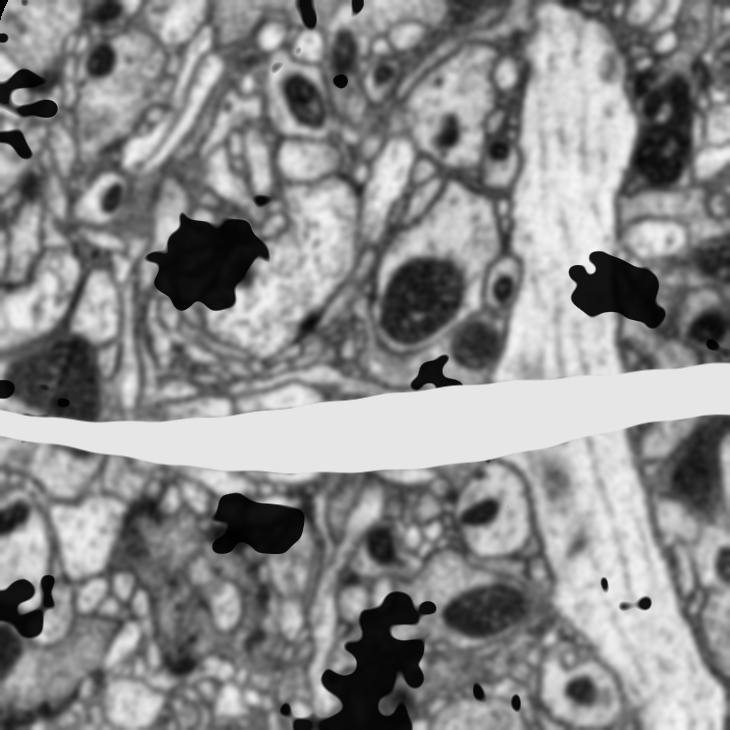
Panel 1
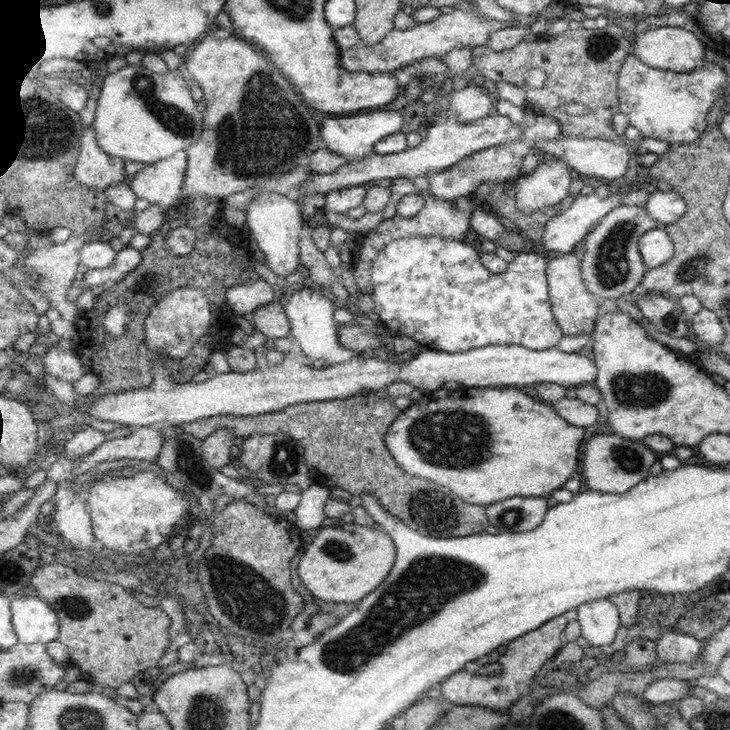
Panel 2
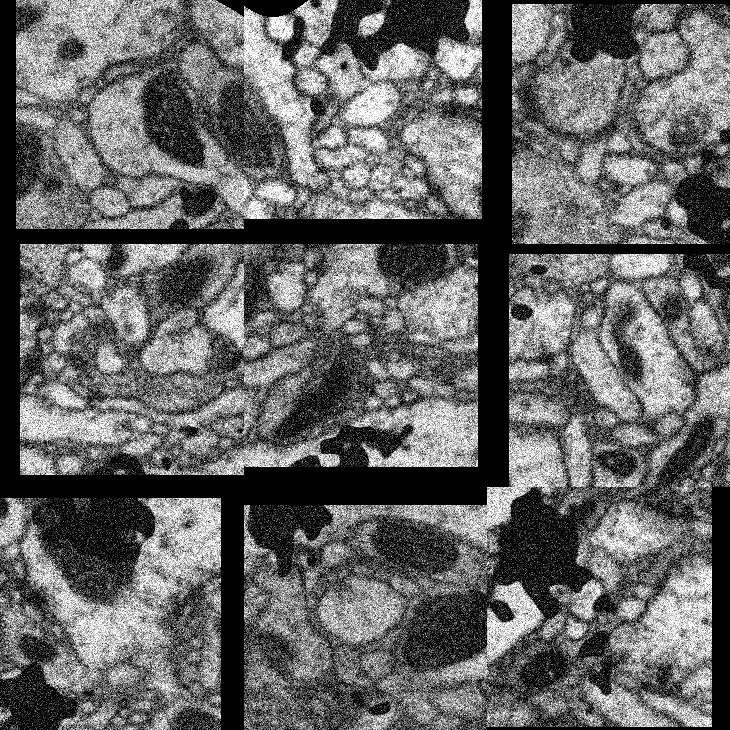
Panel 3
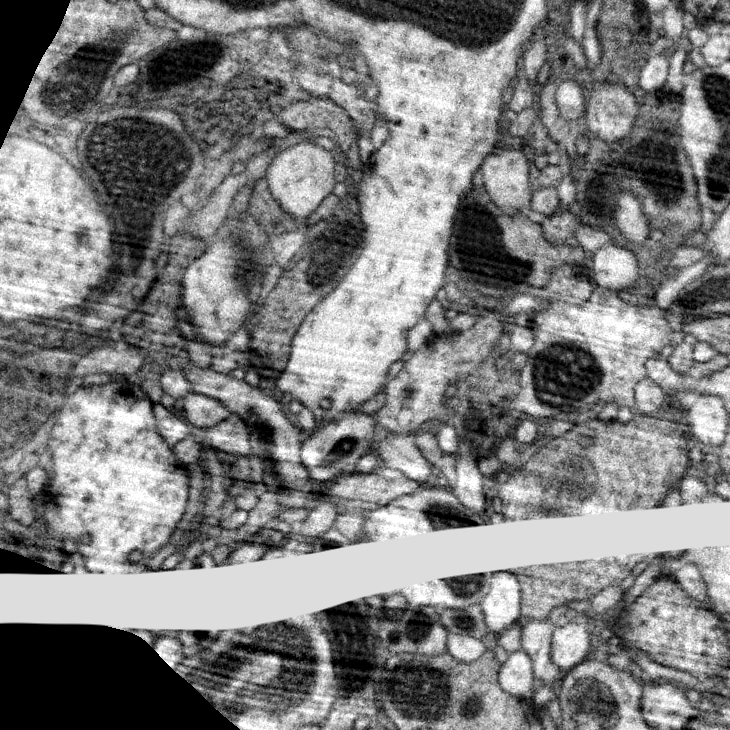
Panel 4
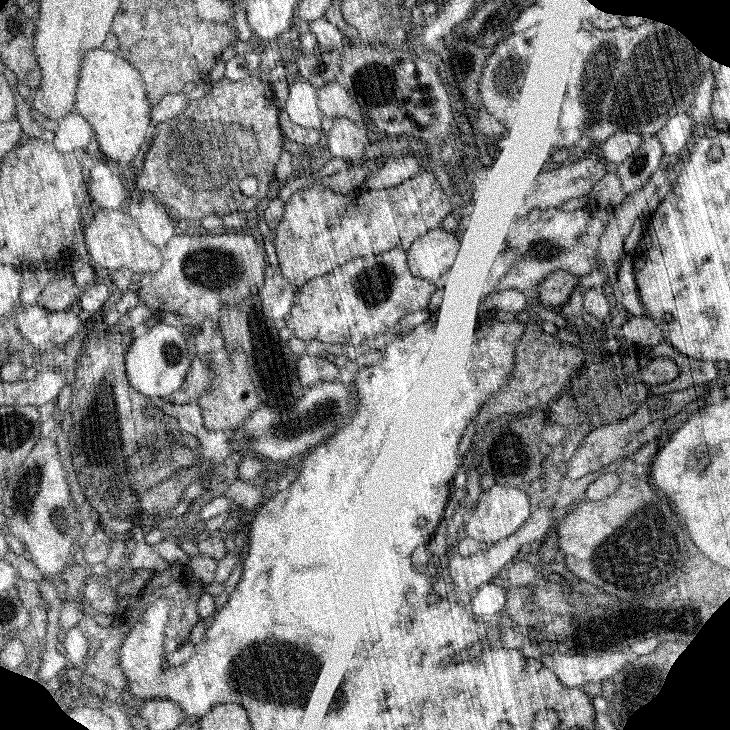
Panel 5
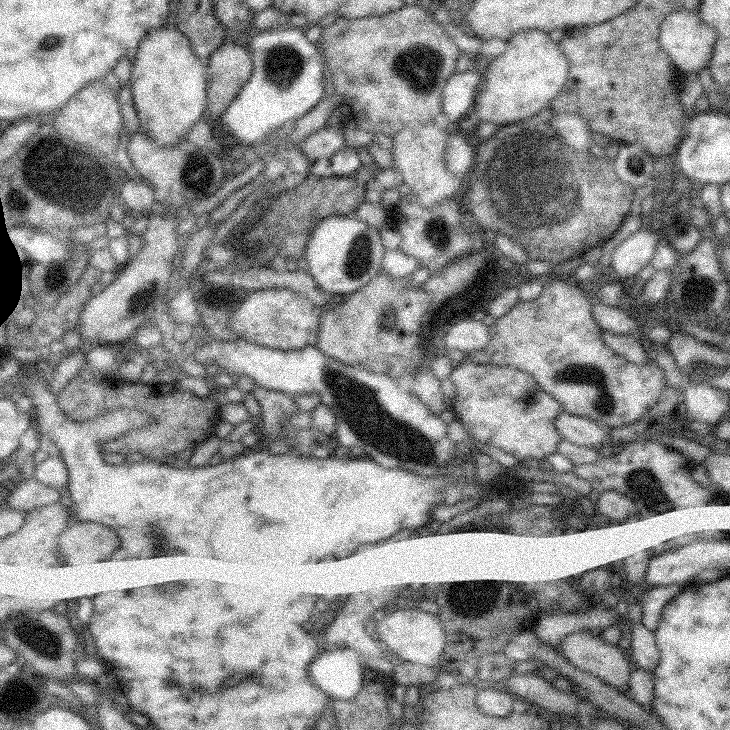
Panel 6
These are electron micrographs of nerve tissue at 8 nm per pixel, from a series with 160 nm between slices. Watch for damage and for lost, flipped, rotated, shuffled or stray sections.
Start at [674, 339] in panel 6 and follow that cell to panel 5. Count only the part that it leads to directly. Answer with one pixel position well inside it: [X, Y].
[322, 227]

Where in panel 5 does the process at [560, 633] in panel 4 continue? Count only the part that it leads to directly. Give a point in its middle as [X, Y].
[271, 2]

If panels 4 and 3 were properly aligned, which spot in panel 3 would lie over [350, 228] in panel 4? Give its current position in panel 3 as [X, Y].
[379, 548]

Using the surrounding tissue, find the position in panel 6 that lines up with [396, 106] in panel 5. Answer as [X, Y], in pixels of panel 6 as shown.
[692, 330]

